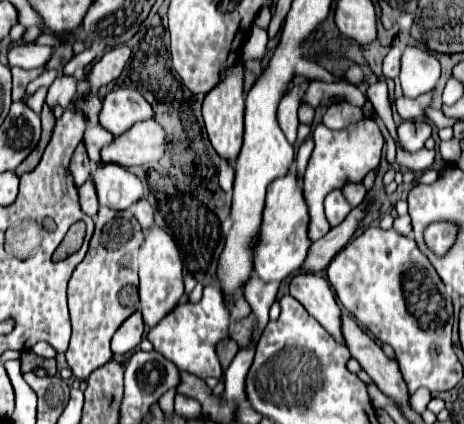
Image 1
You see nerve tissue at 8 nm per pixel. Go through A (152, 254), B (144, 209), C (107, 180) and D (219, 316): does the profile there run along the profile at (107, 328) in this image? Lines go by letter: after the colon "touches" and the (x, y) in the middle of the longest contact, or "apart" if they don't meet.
A: touches (137, 272)
B: touches (137, 220)
C: touches (115, 209)
D: apart

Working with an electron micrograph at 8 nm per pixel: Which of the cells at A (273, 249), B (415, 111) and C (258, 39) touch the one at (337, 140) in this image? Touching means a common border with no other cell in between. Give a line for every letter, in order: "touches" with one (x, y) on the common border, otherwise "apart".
A: touches (308, 211)
B: apart
C: apart

